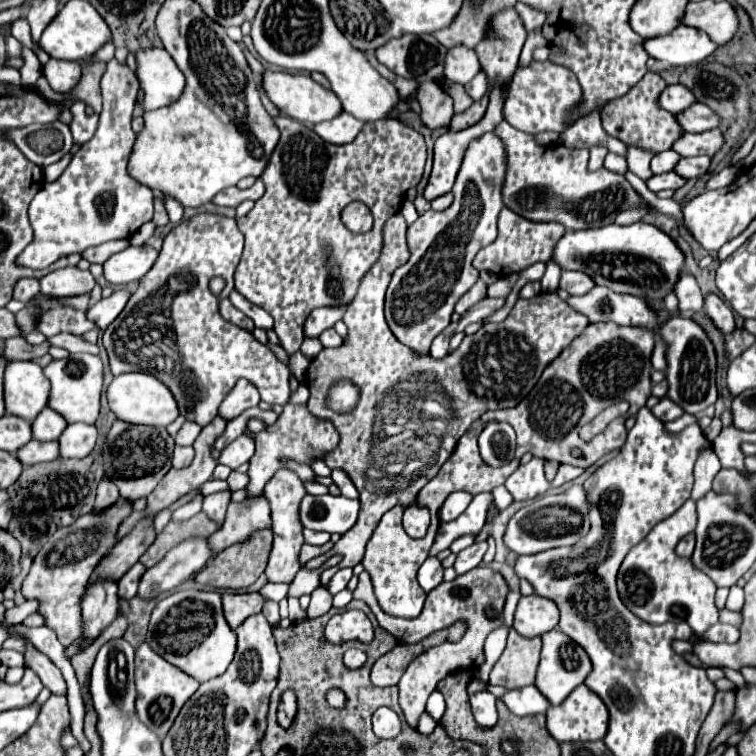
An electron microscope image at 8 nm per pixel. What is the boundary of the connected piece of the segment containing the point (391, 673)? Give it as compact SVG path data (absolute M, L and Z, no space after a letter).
M399 642L394 650L384 654L382 658L378 658L378 662L372 666L370 680L374 682L374 686L394 686L394 684L398 684L406 666L424 651L421 642L416 644Z

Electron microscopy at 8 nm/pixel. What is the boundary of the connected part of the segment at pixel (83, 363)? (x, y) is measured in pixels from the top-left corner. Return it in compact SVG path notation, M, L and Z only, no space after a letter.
M70 354L70 358L64 360L52 360L44 368L46 378L52 384L48 406L56 412L60 412L68 422L84 422L94 424L100 416L100 396L102 396L102 384L104 384L104 372L102 372L102 360L94 354Z

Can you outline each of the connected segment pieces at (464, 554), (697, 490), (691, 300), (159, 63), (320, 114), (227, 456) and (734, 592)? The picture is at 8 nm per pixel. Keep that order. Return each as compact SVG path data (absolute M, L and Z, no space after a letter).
M482 540L482 542L474 542L472 546L468 546L466 550L462 550L458 556L456 556L456 562L454 562L454 570L456 574L464 574L472 568L476 568L480 562L482 562L482 556L488 548L488 542Z
M704 452L696 466L694 466L694 478L696 478L696 484L694 484L694 490L692 490L692 500L698 502L698 498L704 498L710 490L712 490L712 480L714 476L718 474L720 470L720 462L718 462L718 456L714 452Z
M688 272L680 274L680 280L676 284L676 296L678 296L678 308L688 308L692 312L704 310L704 296L696 282L696 278Z
M164 48L140 50L136 54L138 80L146 92L144 110L156 110L170 106L182 96L186 80L172 56Z
M264 72L264 90L268 98L278 106L278 110L298 122L304 124L318 124L328 122L330 118L336 118L342 112L342 104L338 102L338 96L314 82L310 76L304 74L288 74L288 72Z
M240 436L234 442L230 442L226 448L222 448L218 462L236 470L244 462L248 462L252 456L254 456L254 440L250 440L246 436Z
M732 586L729 589L728 600L726 602L726 608L732 611L740 611L744 606L744 590L740 586Z

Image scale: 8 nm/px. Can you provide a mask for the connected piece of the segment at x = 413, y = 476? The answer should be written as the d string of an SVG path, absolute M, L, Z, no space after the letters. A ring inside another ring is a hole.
M400 212L386 220L382 238L384 242L378 262L374 262L368 274L362 276L358 294L344 314L348 326L346 340L338 348L324 348L310 360L306 372L310 388L310 400L306 406L310 414L318 420L332 420L340 434L338 446L322 460L332 470L344 470L360 492L360 514L356 524L330 552L306 562L308 568L322 568L328 558L336 554L342 556L338 566L322 572L322 584L328 584L336 570L346 566L354 568L362 560L364 546L380 518L398 504L406 508L406 533L412 538L424 537L430 525L430 513L416 504L416 494L432 478L430 468L434 468L436 476L440 466L450 458L460 436L484 412L516 406L534 388L544 368L590 324L584 314L578 314L572 306L560 300L558 290L540 292L530 300L518 300L506 320L484 324L476 334L466 336L454 352L446 354L446 358L436 360L430 358L430 354L414 354L414 350L394 338L382 312L390 276L398 264L408 260L406 222ZM338 378L350 378L362 388L358 408L352 414L338 414L326 404L330 384ZM432 382L440 384L442 390L438 392L442 394L434 394L436 390L432 390ZM438 396L444 402L432 402L432 398ZM450 412L454 418L450 418ZM444 414L446 418L442 418ZM374 490L390 490L390 494L374 494Z

